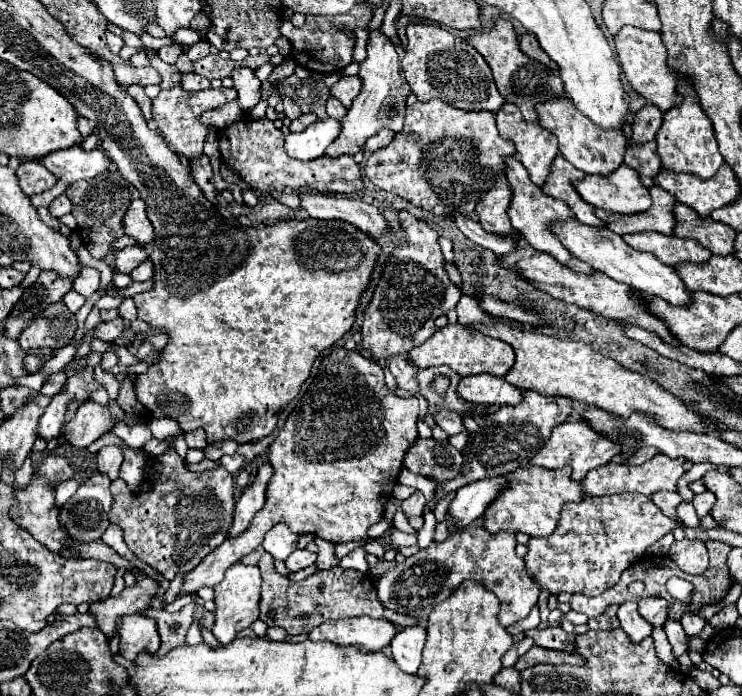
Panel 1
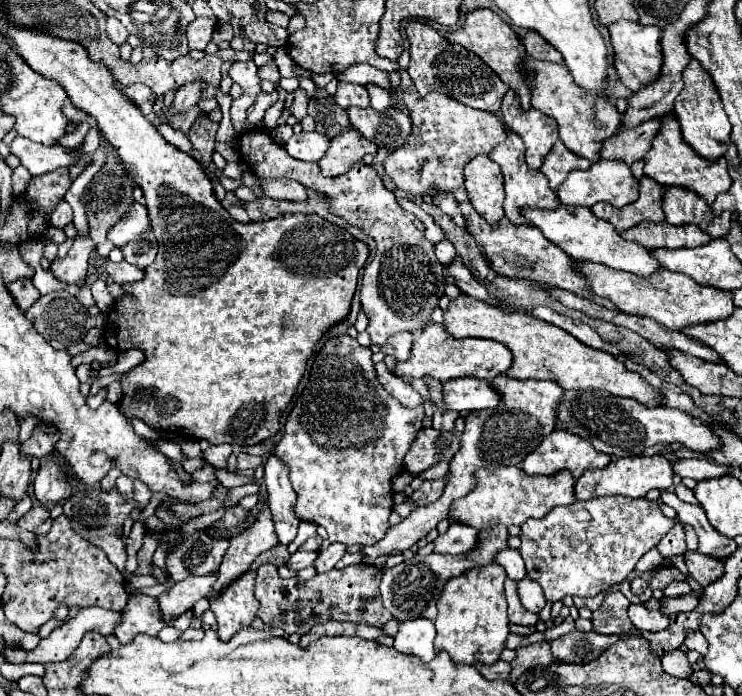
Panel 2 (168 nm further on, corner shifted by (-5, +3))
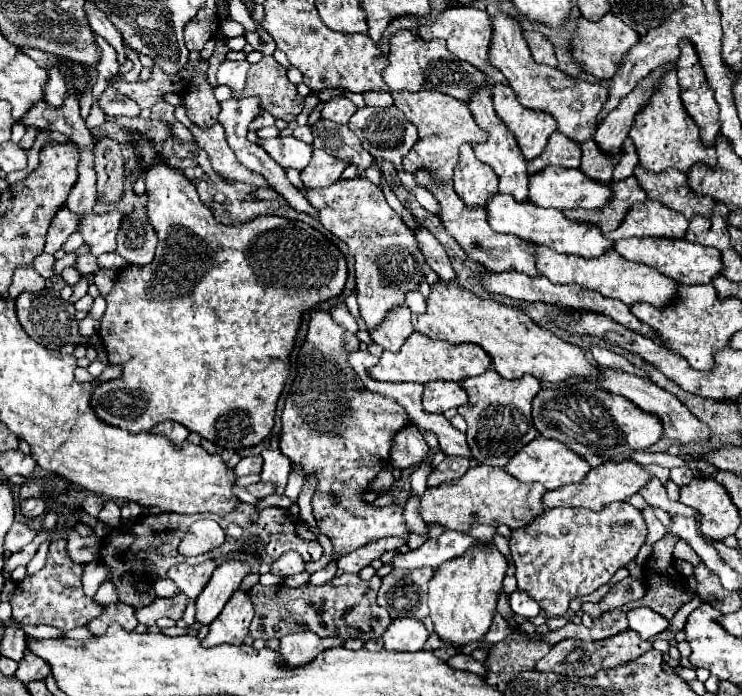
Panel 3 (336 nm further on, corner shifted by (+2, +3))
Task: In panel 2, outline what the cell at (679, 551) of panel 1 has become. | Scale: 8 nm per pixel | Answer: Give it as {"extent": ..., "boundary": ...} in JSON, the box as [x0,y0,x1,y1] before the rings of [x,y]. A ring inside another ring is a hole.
{"extent":[684,552,724,586],"boundary":[[[686,552],[684,560],[686,560],[690,574],[700,586],[708,586],[724,574],[724,562],[712,556],[704,556],[700,552]]]}

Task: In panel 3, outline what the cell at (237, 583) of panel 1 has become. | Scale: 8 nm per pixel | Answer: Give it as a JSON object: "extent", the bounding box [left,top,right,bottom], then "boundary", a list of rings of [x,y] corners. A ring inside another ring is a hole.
{"extent":[201,590,255,648],"boundary":[[[237,590],[225,604],[223,612],[209,624],[209,632],[201,640],[201,644],[205,648],[219,644],[241,644],[249,634],[249,624],[253,620],[253,614],[255,610],[249,592]]]}

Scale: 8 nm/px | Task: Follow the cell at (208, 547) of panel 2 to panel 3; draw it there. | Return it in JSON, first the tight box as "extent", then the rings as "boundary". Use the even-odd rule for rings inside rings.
{"extent":[167,560,217,600],"boundary":[[[205,560],[195,566],[181,562],[181,564],[175,564],[173,568],[169,568],[167,578],[171,578],[179,586],[179,590],[187,592],[187,596],[191,600],[195,600],[201,594],[201,590],[205,588],[205,584],[209,582],[209,576],[215,572],[215,568],[217,568],[215,560]]]}

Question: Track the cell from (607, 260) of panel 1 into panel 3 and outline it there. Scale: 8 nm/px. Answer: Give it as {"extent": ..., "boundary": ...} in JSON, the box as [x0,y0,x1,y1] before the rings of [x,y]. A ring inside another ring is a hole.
{"extent":[485,194,613,258],"boundary":[[[505,194],[493,196],[485,208],[489,214],[489,224],[491,228],[495,228],[495,232],[513,234],[513,236],[531,240],[535,244],[553,248],[555,252],[561,252],[561,254],[575,254],[581,258],[599,258],[601,254],[613,248],[613,240],[605,238],[595,224],[569,220],[561,210],[555,210],[555,208],[541,208],[533,202],[515,202],[513,196],[505,196]]]}

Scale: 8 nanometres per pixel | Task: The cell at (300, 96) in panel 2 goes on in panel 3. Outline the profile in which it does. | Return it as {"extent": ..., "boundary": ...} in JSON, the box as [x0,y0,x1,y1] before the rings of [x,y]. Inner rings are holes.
{"extent":[233,56,303,120],"boundary":[[[263,56],[261,62],[251,64],[247,74],[247,88],[241,96],[233,94],[233,98],[259,96],[261,106],[281,120],[295,120],[303,110],[303,96],[297,94],[295,84],[287,80],[287,69],[273,56]]]}

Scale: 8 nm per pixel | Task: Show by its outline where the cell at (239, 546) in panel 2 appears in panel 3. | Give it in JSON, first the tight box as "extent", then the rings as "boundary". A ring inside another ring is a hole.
{"extent":[195,560,251,624],"boundary":[[[225,560],[217,566],[211,580],[195,600],[195,618],[201,624],[211,624],[223,610],[225,602],[239,588],[251,566],[245,560]]]}

